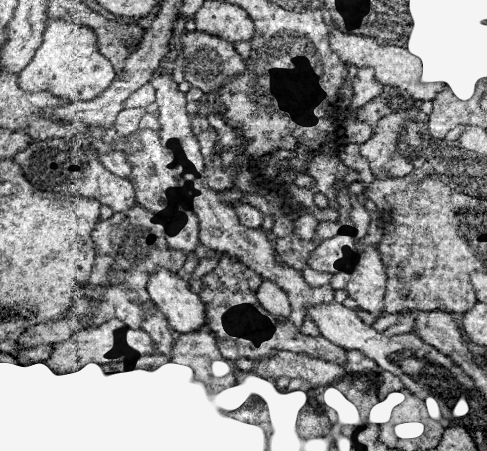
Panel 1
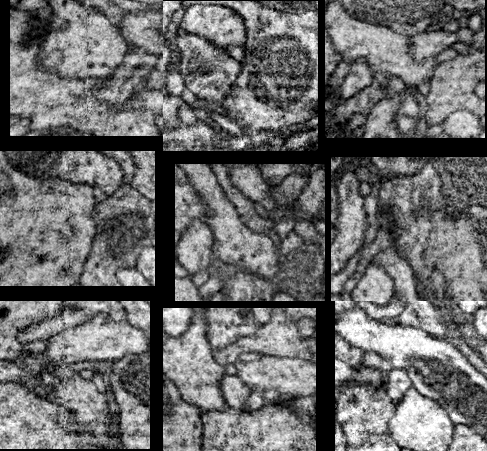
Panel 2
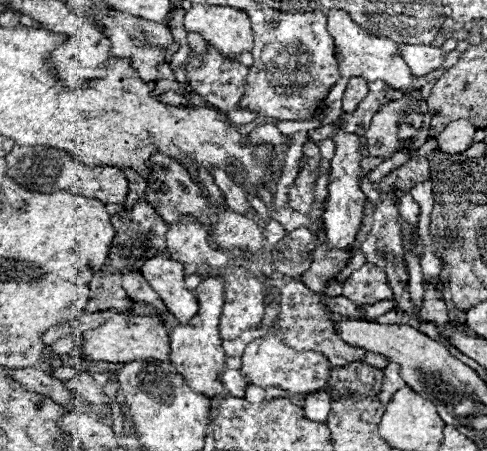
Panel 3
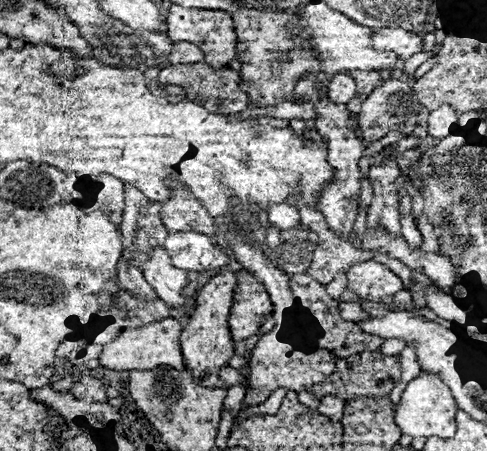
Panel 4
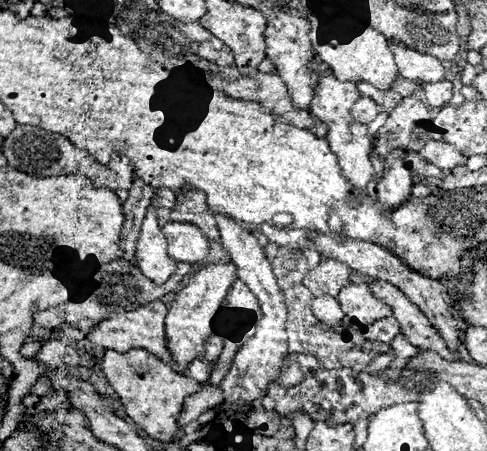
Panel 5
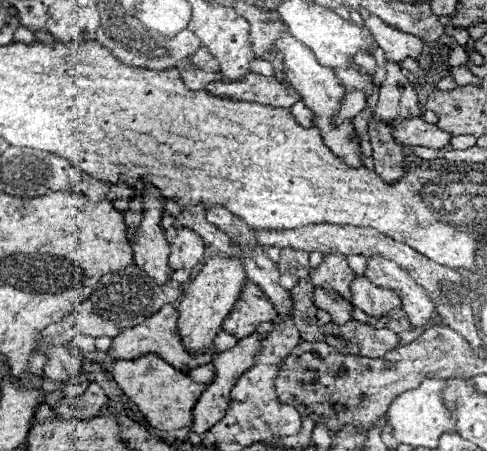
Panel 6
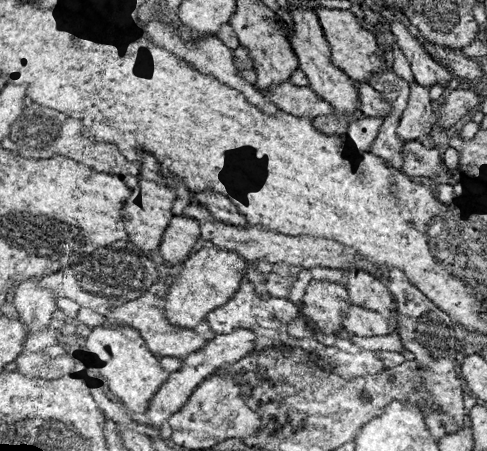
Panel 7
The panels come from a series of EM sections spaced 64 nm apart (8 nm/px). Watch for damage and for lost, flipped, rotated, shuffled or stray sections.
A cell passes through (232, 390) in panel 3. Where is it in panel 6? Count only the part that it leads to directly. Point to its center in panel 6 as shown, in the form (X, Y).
(204, 375)

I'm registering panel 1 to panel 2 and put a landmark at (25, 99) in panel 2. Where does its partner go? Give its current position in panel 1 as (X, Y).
(15, 114)

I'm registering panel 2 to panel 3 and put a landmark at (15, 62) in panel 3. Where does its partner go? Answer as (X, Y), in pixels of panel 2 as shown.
(25, 47)

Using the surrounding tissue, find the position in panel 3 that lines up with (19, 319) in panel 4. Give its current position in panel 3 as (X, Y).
(13, 303)

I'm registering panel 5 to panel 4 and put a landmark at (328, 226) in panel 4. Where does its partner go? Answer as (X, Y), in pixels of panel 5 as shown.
(327, 240)

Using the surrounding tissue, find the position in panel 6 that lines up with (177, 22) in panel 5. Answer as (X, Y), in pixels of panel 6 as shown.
(158, 29)

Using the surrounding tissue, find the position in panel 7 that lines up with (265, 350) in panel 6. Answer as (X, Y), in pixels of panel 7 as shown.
(241, 352)

